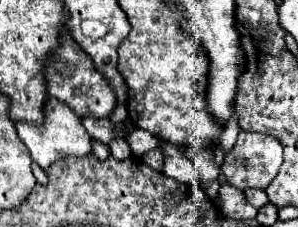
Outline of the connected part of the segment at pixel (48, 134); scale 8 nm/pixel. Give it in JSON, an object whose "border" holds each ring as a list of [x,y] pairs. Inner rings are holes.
{"border":[[[50,98],[44,108],[46,122],[44,126],[30,126],[24,122],[16,122],[16,130],[20,140],[26,144],[26,148],[32,154],[32,160],[42,168],[50,168],[54,162],[58,162],[64,156],[92,156],[92,140],[86,134],[82,120],[70,112],[68,106],[58,102],[56,98]]]}

